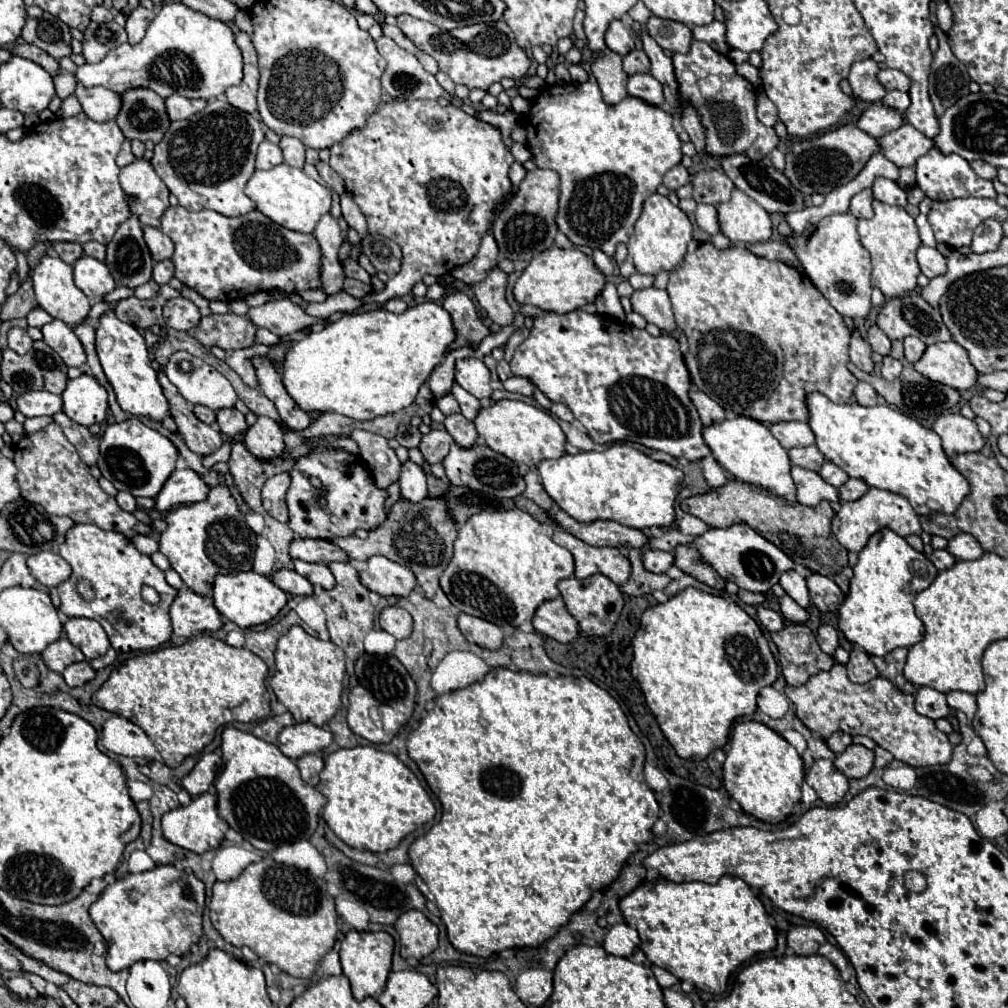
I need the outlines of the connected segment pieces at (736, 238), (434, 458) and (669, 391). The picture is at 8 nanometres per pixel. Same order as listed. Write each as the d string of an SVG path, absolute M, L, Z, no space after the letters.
M733 189L731 199L717 205L717 213L721 231L733 243L753 245L771 239L773 227L769 213L741 189Z
M431 431L423 437L419 449L421 449L425 461L433 465L433 463L439 463L445 459L451 443L453 443L453 437L447 431Z
M581 309L565 315L539 311L529 337L513 355L511 371L533 381L551 401L569 405L575 419L583 423L595 443L631 441L689 461L711 455L711 449L703 441L703 423L689 397L691 377L679 351L679 341L671 335L651 337L645 329L635 329L617 319L591 315Z

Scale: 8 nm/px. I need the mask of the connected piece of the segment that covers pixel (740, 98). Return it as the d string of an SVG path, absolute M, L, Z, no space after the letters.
M693 41L687 55L673 55L673 65L681 99L689 99L701 113L707 129L707 153L717 157L745 153L751 159L763 159L777 147L779 137L773 127L765 127L755 115L755 87L737 73L731 59L713 51L703 41Z

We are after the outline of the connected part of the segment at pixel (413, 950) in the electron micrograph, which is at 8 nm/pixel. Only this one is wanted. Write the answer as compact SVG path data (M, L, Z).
M417 909L399 915L395 929L401 939L401 957L423 959L437 947L437 927Z

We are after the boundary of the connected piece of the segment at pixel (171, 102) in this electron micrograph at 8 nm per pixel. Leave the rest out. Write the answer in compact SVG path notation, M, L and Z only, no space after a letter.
M171 95L165 99L167 115L171 121L187 119L187 117L195 115L197 111L201 111L205 105L207 105L207 101L203 101L203 99L187 99L187 97L179 97L179 95Z

